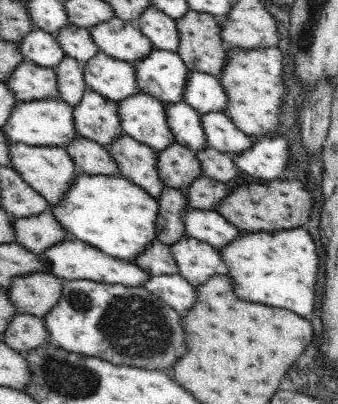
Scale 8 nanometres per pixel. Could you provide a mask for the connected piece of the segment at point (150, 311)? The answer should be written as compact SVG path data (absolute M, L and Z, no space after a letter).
M64 280L61 298L49 311L42 319L49 340L67 352L149 370L167 370L187 352L185 330L179 314L143 287Z

